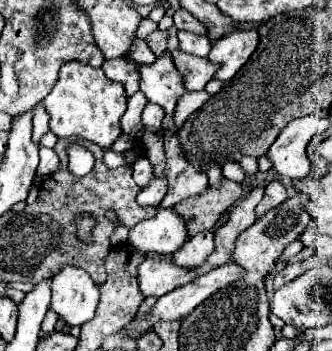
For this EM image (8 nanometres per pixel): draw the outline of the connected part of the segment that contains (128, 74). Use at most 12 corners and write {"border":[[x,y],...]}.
{"border":[[128,57],[108,59],[102,65],[112,81],[120,81],[128,95],[140,91],[140,73]]}

